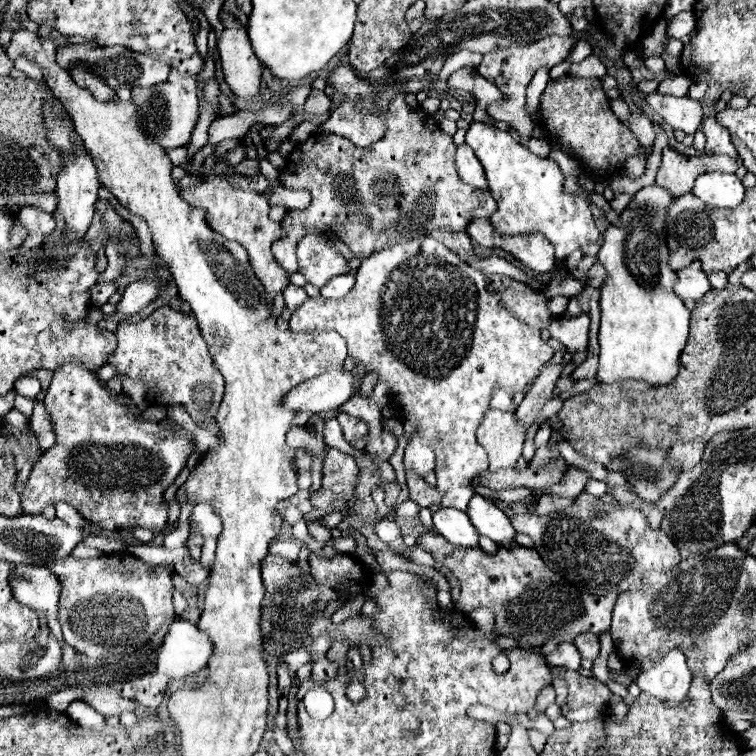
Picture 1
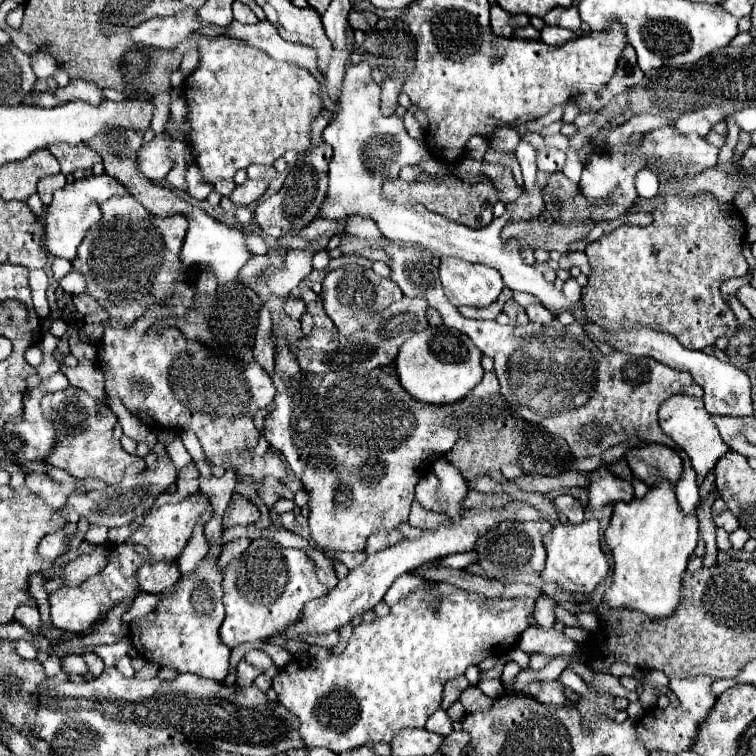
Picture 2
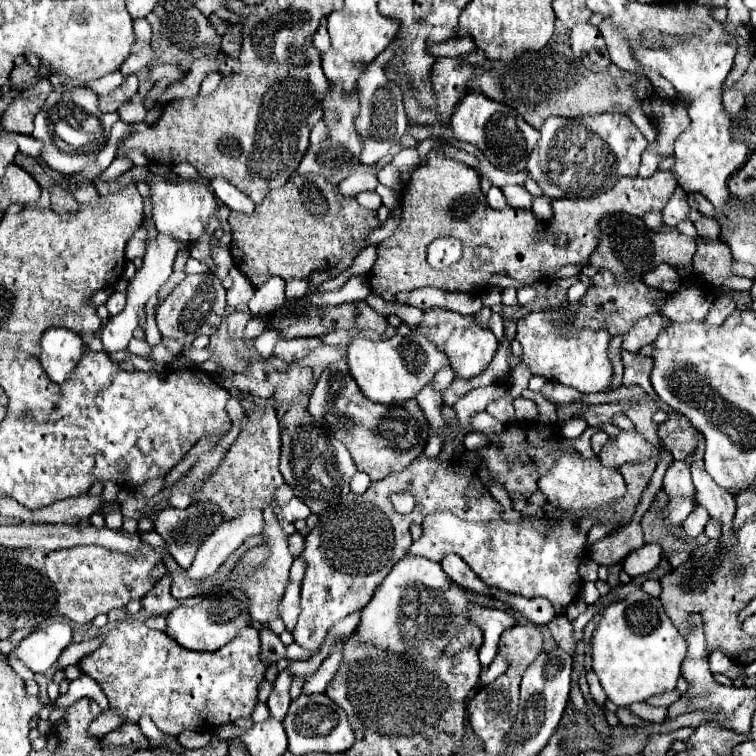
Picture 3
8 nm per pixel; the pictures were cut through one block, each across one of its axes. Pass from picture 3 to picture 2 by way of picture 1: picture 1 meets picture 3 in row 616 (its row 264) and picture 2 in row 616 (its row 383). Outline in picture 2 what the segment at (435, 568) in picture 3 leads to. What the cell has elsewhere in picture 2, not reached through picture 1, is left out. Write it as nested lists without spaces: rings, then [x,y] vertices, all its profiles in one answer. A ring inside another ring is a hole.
[[[448,582],[428,584],[412,590],[400,602],[396,602],[388,616],[374,622],[362,622],[354,628],[348,646],[342,654],[330,654],[326,660],[292,660],[274,676],[274,690],[278,702],[286,706],[300,720],[300,732],[308,748],[324,746],[332,752],[352,750],[364,744],[390,742],[396,730],[422,728],[430,714],[442,704],[444,684],[456,676],[462,676],[468,666],[478,666],[488,656],[508,654],[520,634],[530,626],[528,618],[534,614],[536,598],[516,596],[516,604],[506,612],[492,610],[486,602],[494,600],[486,594],[456,588]]]

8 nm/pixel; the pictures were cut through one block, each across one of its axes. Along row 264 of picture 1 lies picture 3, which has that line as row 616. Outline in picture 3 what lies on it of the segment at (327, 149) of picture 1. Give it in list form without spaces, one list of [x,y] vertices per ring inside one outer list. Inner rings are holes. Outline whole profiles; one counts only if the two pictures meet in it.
[[[290,582],[282,598],[282,604],[280,604],[280,618],[284,620],[288,630],[294,628],[298,614],[300,614],[300,584]]]

